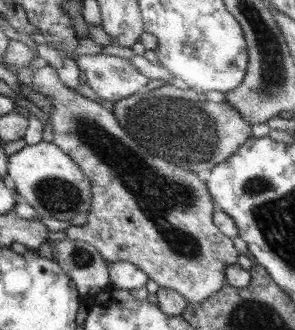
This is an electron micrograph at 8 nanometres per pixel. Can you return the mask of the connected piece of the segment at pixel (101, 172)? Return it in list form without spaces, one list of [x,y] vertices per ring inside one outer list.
[[[25,65],[17,69],[16,75],[18,82],[21,85],[29,84],[29,86],[33,86],[33,88],[37,90],[37,93],[40,93],[42,96],[47,96],[47,99],[50,99],[50,102],[52,103],[52,113],[49,115],[49,118],[53,125],[54,134],[52,142],[65,150],[65,153],[69,154],[69,156],[79,164],[81,170],[84,171],[85,175],[89,177],[89,181],[92,182],[91,193],[93,193],[93,196],[91,196],[91,208],[89,208],[87,223],[82,226],[71,225],[69,230],[66,230],[61,235],[67,236],[67,238],[71,238],[72,240],[79,240],[91,244],[91,246],[100,251],[100,254],[109,263],[119,262],[119,260],[132,262],[135,266],[138,266],[141,270],[145,271],[145,273],[148,274],[148,277],[155,280],[160,287],[169,288],[169,290],[179,292],[179,294],[184,296],[189,303],[205,302],[207,298],[213,296],[213,294],[217,294],[223,286],[228,286],[227,281],[225,281],[225,268],[231,266],[231,264],[238,264],[237,256],[239,256],[239,252],[237,252],[233,240],[228,238],[225,233],[221,233],[221,229],[213,222],[215,206],[213,204],[212,194],[209,193],[207,182],[199,178],[199,175],[197,175],[195,171],[187,170],[185,167],[181,167],[181,165],[175,165],[175,163],[169,162],[164,158],[159,158],[151,149],[138,143],[136,139],[134,139],[121,124],[119,124],[119,120],[117,120],[117,117],[111,110],[109,111],[107,108],[103,108],[103,106],[97,104],[95,100],[85,98],[85,96],[75,92],[75,89],[66,86],[61,79],[59,79],[57,71],[58,70],[51,67],[51,65],[42,68],[37,67],[36,70],[32,70],[29,65]]]

